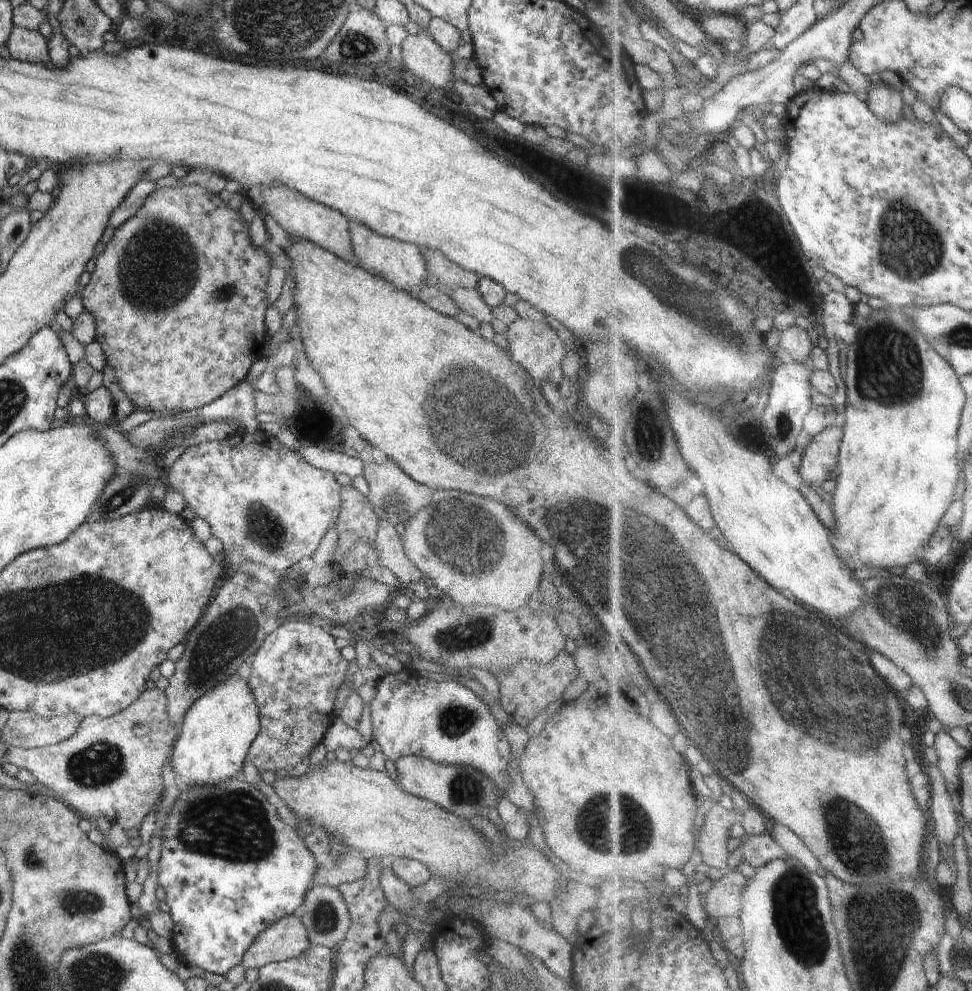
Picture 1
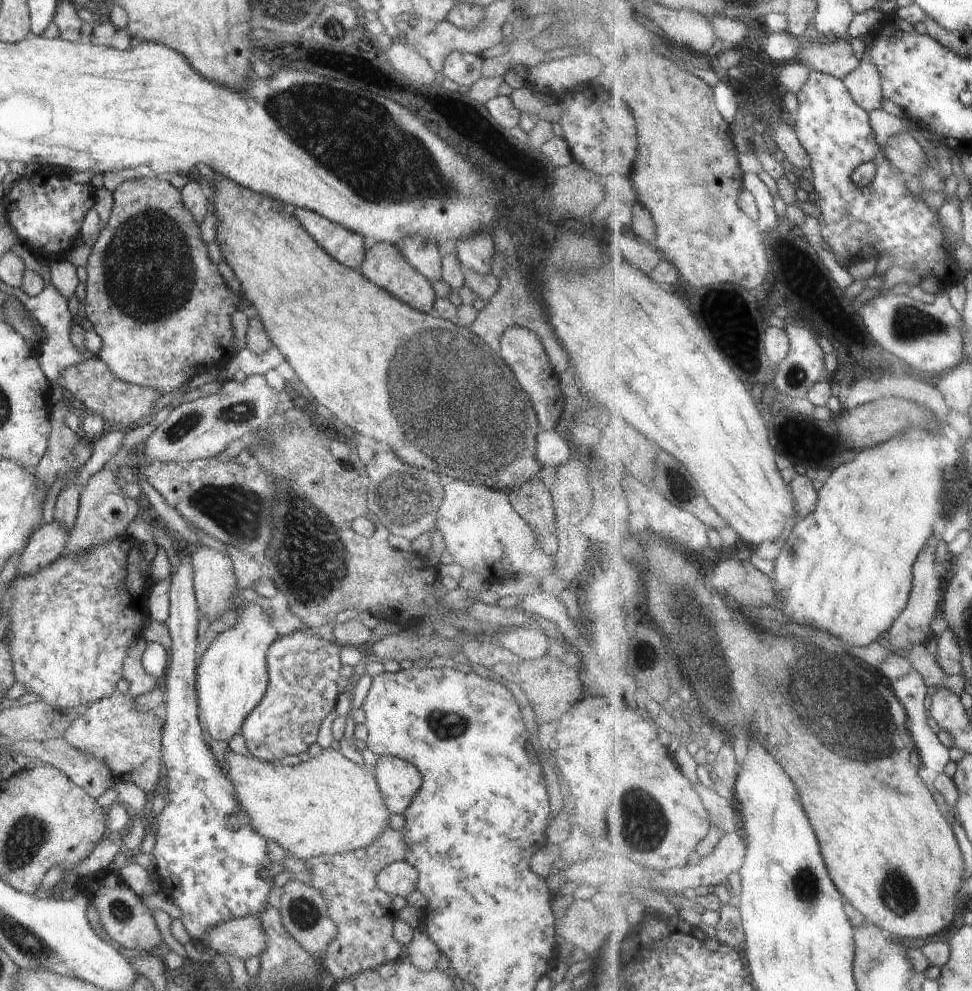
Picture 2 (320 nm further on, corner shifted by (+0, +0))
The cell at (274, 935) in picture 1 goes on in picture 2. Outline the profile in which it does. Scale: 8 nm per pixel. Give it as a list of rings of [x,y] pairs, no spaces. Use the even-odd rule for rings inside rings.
[[[252,915],[218,923],[207,932],[206,938],[205,944],[220,955],[234,955],[243,961],[258,956],[266,946],[260,921]]]

